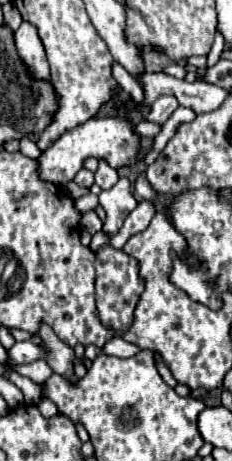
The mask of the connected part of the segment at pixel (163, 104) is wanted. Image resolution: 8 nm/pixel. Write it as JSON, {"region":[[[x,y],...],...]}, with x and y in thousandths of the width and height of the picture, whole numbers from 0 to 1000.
{"region":[[[694,206],[668,215],[668,223],[651,228],[651,245],[634,249],[642,262],[668,262],[668,267],[711,267],[737,245],[763,236],[763,215],[746,206]]]}

